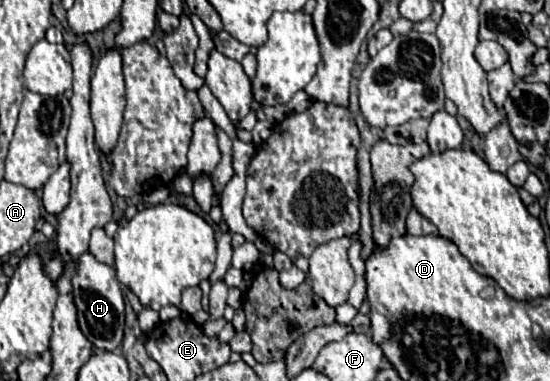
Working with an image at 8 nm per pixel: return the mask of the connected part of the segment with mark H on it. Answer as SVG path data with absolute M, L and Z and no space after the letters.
M85 253L77 259L77 271L73 275L73 295L75 307L79 313L79 327L93 347L103 351L115 351L123 341L125 329L125 303L121 285L115 277L115 269L99 263L91 253Z

